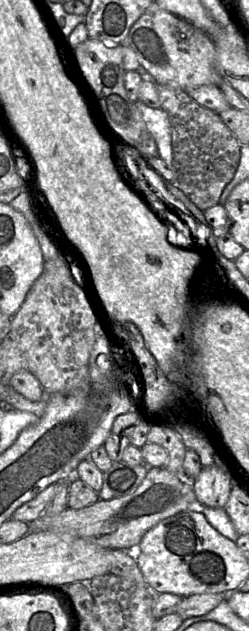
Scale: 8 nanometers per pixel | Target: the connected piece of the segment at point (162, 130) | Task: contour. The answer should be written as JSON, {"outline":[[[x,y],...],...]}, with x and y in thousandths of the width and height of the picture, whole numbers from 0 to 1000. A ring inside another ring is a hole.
{"outline":[[[558,158],[534,160],[578,190],[594,208],[622,220],[635,244],[667,260],[695,260],[695,236],[679,190],[667,177],[647,171],[606,171]]]}

